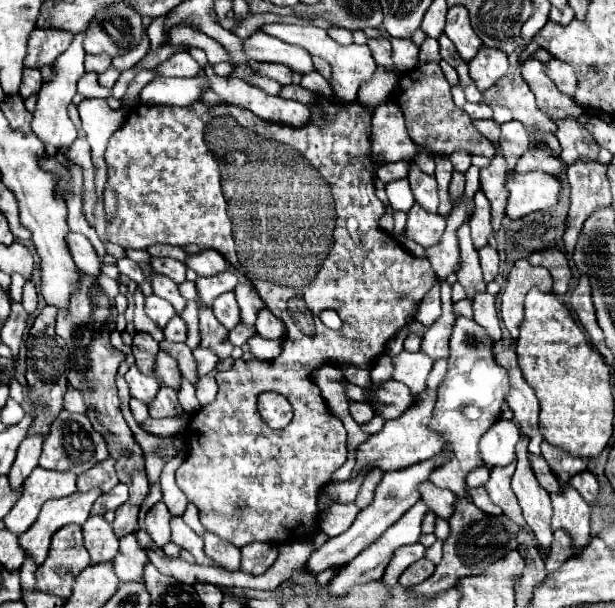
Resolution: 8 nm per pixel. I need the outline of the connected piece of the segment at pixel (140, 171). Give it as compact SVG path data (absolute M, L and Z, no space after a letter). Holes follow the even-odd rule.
M322 100L324 110L328 112L328 126L326 128L316 128L314 124L306 124L302 128L290 128L290 126L282 126L276 122L262 122L260 118L256 118L250 110L244 110L240 106L232 106L232 104L222 104L222 106L202 106L200 102L196 106L190 108L178 108L178 106L164 106L164 104L138 104L134 106L128 114L124 124L120 126L120 130L116 130L116 134L112 134L108 148L106 148L106 164L108 164L108 182L112 186L112 190L116 192L118 198L118 212L116 212L116 222L108 224L108 236L110 242L120 244L122 248L142 248L146 250L152 244L172 244L172 246L188 246L188 244L198 244L204 250L216 250L220 252L228 264L232 264L236 270L240 270L242 276L246 276L256 292L260 294L262 302L270 308L270 312L280 318L286 326L286 334L282 338L282 354L274 360L268 362L260 362L260 360L236 360L234 368L228 372L218 372L216 374L216 382L218 382L218 394L216 400L204 408L200 408L192 418L190 418L190 436L186 440L188 446L188 456L186 462L182 462L182 466L176 470L176 484L180 486L180 490L186 494L186 498L198 508L200 512L200 522L202 526L216 534L218 538L242 548L250 542L274 542L274 544L284 544L284 542L298 542L298 540L306 540L310 538L310 534L316 532L318 528L318 494L320 490L332 480L332 474L346 462L348 456L348 448L346 448L346 430L342 426L340 420L336 420L336 416L328 410L326 402L320 396L320 390L316 388L316 384L310 380L310 372L320 368L322 364L334 362L340 368L346 366L356 366L362 370L370 368L370 358L378 358L384 350L390 338L394 338L394 334L400 332L400 328L406 324L406 320L410 318L412 312L416 312L418 302L428 294L428 290L432 290L432 286L436 284L436 274L428 262L428 258L414 258L410 256L394 236L390 236L388 232L380 230L378 220L384 214L384 204L376 198L374 194L374 170L376 164L370 158L370 144L368 144L368 136L370 136L370 118L372 112L366 110L364 106L360 106L358 102L350 104L350 106L336 106L330 102ZM238 118L248 118L248 126L242 126L238 122ZM332 308L340 314L340 318L344 320L344 328L342 330L328 330L322 322L320 322L320 312ZM264 390L274 390L278 394L282 394L294 410L294 418L292 422L282 428L282 430L272 430L264 424L264 420L258 414L256 408L256 396Z

